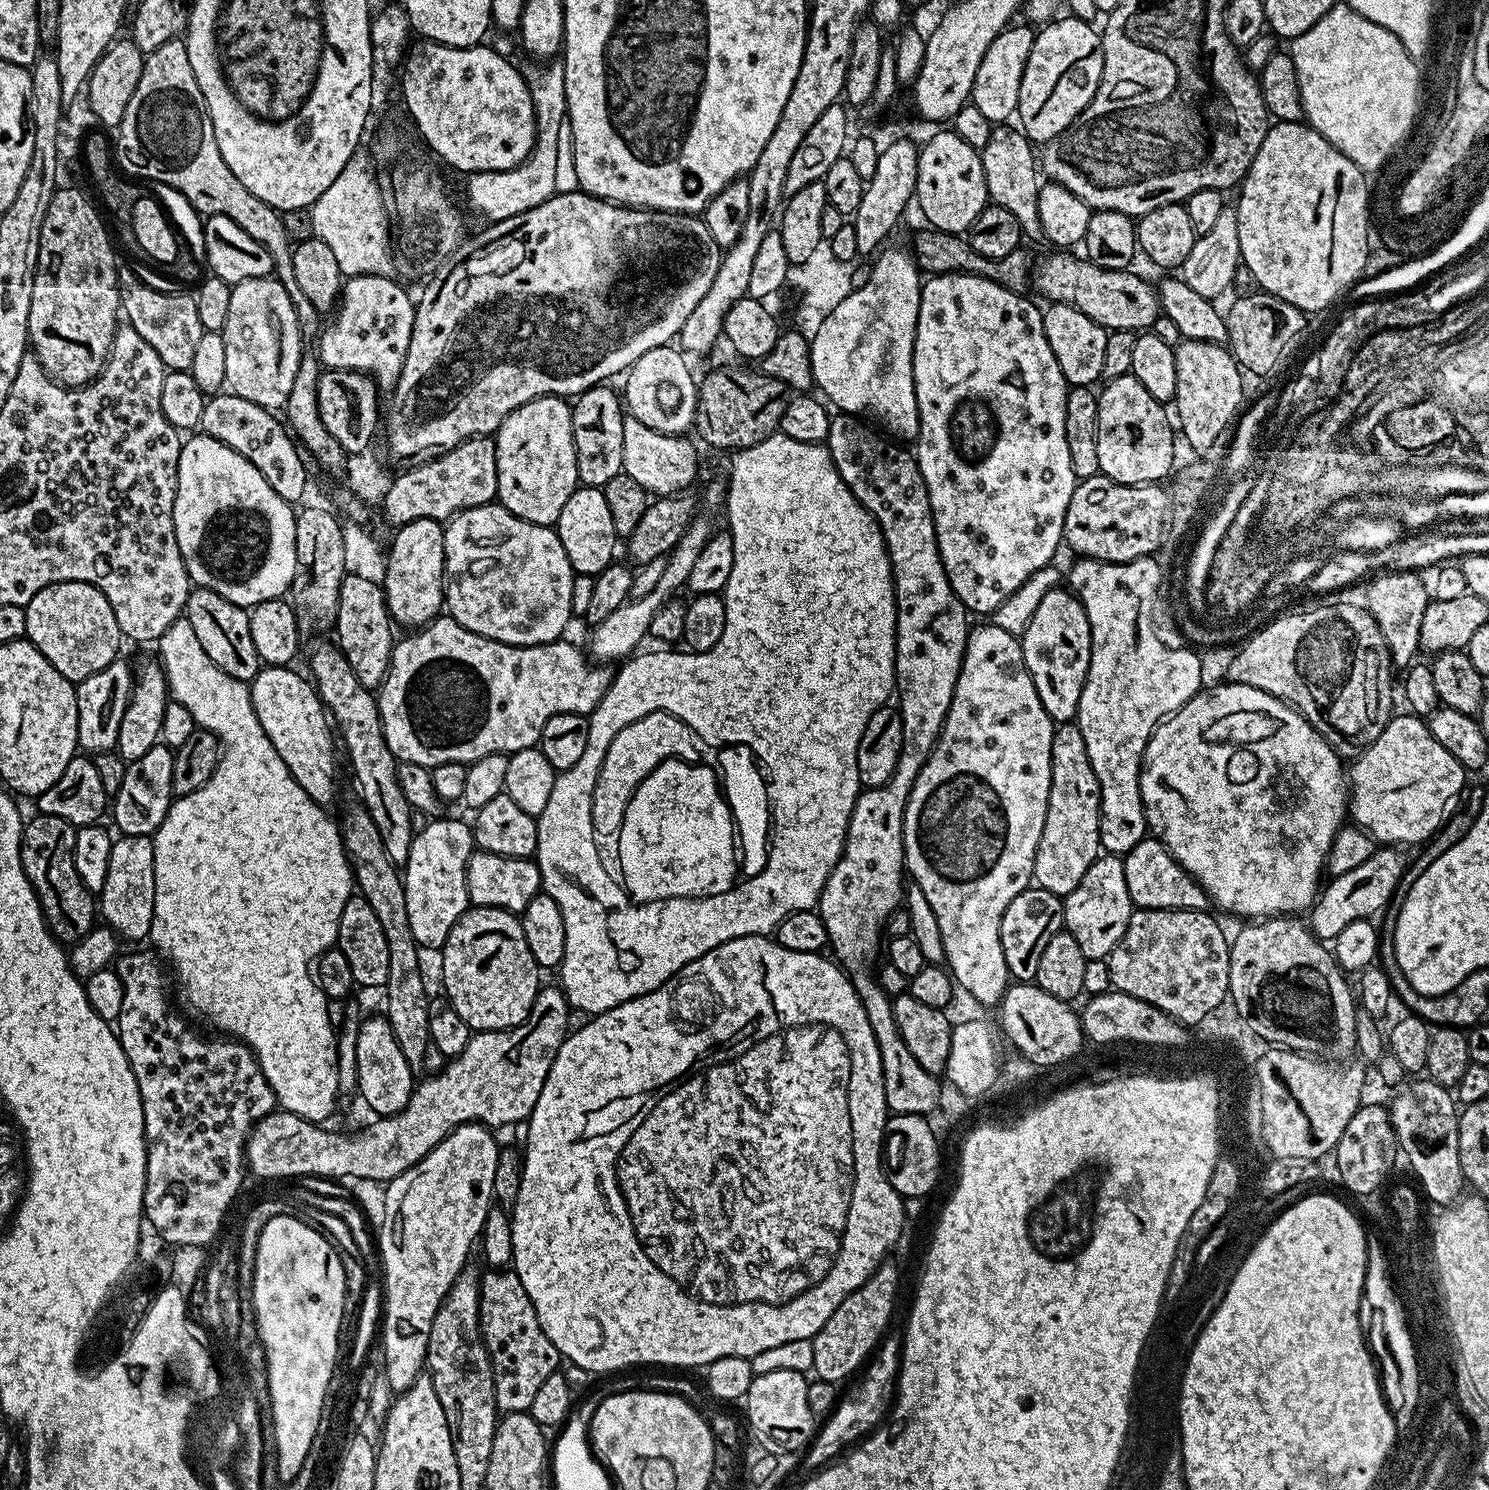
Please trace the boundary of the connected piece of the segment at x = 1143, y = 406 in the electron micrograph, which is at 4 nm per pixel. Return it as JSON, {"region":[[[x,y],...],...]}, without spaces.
{"region":[[[1131,374],[1109,380],[1103,386],[1105,388],[1099,389],[1098,392],[1098,466],[1100,467],[1100,472],[1119,484],[1155,484],[1163,481],[1163,476],[1168,471],[1173,471],[1172,455],[1176,452],[1175,446],[1172,445],[1172,428],[1168,425],[1167,414],[1164,413],[1165,405],[1161,401],[1154,399],[1150,394],[1150,390],[1146,390],[1146,386],[1142,386],[1142,382],[1138,382],[1135,376]]]}

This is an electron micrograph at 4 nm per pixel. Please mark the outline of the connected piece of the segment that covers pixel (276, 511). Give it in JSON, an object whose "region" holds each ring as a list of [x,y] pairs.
{"region":[[[192,434],[180,445],[176,496],[174,498],[174,534],[184,559],[188,579],[193,585],[209,588],[239,608],[251,610],[267,600],[281,599],[291,589],[296,565],[294,526],[296,512],[289,501],[274,494],[274,486],[242,454],[218,438]]]}

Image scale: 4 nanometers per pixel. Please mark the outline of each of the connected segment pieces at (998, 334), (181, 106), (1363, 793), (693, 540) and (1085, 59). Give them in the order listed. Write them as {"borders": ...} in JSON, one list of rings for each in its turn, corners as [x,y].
{"borders":[[[[965,272],[929,275],[923,281],[920,293],[916,337],[913,340],[913,386],[920,415],[920,435],[914,441],[914,455],[930,494],[942,566],[954,594],[958,594],[964,607],[972,614],[995,612],[1006,598],[1010,598],[1010,594],[1018,590],[1018,586],[1022,586],[1022,582],[1026,582],[1026,578],[1030,578],[1030,574],[1057,559],[1056,551],[1062,548],[1064,539],[1066,506],[1070,506],[1070,498],[1078,483],[1070,466],[1070,450],[1066,447],[1066,398],[1070,385],[1054,358],[1054,350],[1050,350],[1050,342],[1044,333],[1044,312],[1036,309],[1027,298],[1027,295],[1012,293],[986,277],[968,276]]],[[[183,39],[162,42],[158,50],[145,55],[142,78],[130,102],[126,102],[126,114],[122,114],[122,122],[114,136],[114,160],[119,171],[129,177],[141,176],[144,180],[157,180],[158,183],[181,192],[198,211],[204,212],[205,217],[225,216],[230,218],[230,222],[238,222],[238,226],[242,226],[242,230],[246,230],[246,234],[250,234],[250,238],[254,238],[258,246],[270,253],[274,272],[294,272],[294,240],[288,237],[285,217],[277,209],[262,202],[262,198],[250,194],[250,190],[246,190],[246,186],[242,186],[242,182],[234,178],[234,170],[226,166],[222,150],[218,150],[218,138],[214,138],[214,126],[210,122],[202,90],[198,90],[198,78],[194,78],[190,54],[186,54]]],[[[1393,715],[1382,734],[1350,764],[1351,819],[1384,846],[1420,846],[1431,840],[1446,819],[1448,803],[1465,791],[1466,770],[1458,758],[1434,738],[1420,716],[1407,715]]],[[[703,514],[693,516],[692,523],[688,525],[688,529],[684,531],[682,538],[667,557],[668,565],[665,573],[662,574],[661,581],[658,582],[654,590],[651,590],[650,594],[641,600],[629,599],[627,603],[614,610],[604,622],[591,629],[592,641],[589,642],[587,651],[593,661],[612,662],[608,660],[616,660],[615,662],[620,662],[631,657],[641,647],[639,644],[649,635],[651,619],[654,618],[654,614],[658,612],[660,607],[673,599],[679,588],[683,589],[687,585],[690,570],[698,559],[702,546],[706,546],[706,542],[711,538],[713,531],[714,525],[712,525],[710,517],[703,516]]],[[[1064,14],[1035,33],[1030,58],[1022,74],[1016,111],[1019,127],[1037,145],[1047,145],[1049,140],[1067,132],[1098,90],[1104,69],[1104,51],[1101,33],[1092,27],[1089,21]]]]}

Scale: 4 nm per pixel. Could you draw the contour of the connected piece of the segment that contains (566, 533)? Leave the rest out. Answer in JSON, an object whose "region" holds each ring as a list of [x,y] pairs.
{"region":[[[577,487],[576,492],[570,494],[566,506],[562,506],[562,514],[558,514],[554,527],[562,542],[562,550],[566,550],[566,558],[570,558],[573,573],[595,578],[613,563],[612,555],[616,552],[618,537],[614,530],[614,518],[610,518],[610,506],[606,506],[601,489]]]}

